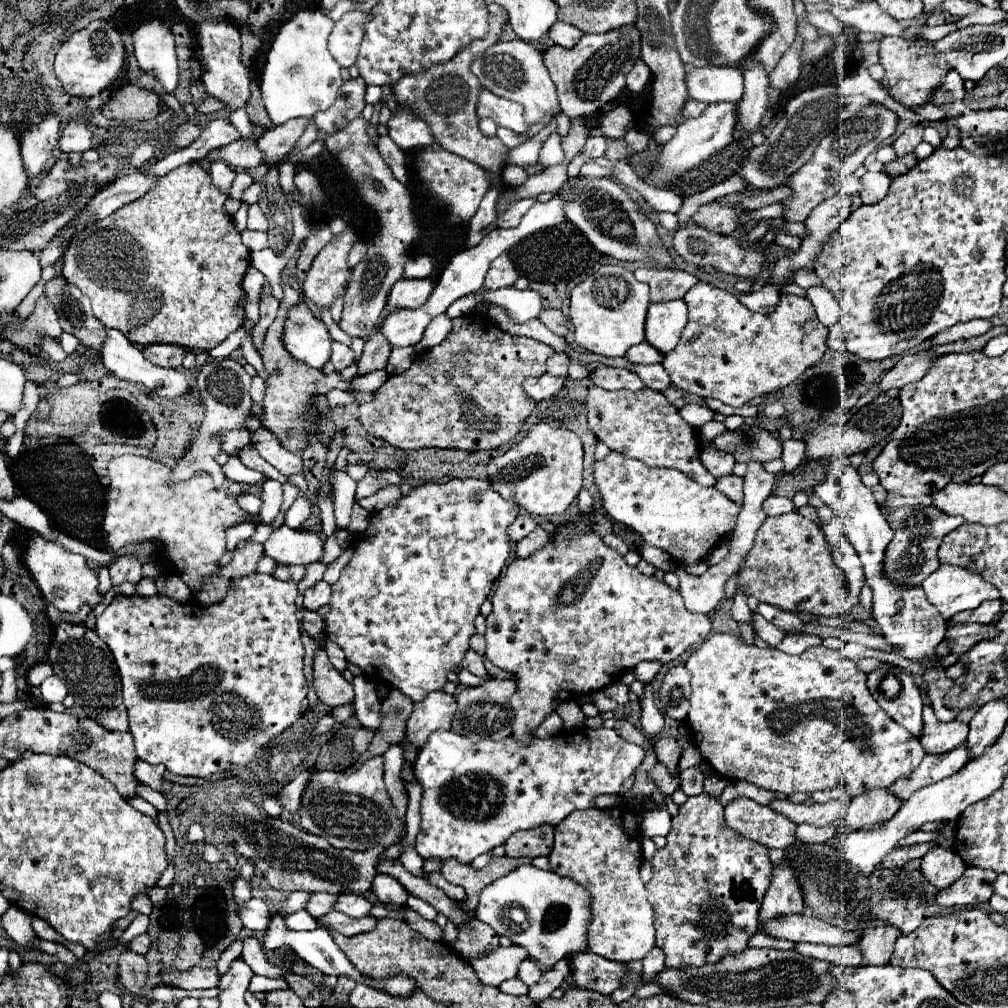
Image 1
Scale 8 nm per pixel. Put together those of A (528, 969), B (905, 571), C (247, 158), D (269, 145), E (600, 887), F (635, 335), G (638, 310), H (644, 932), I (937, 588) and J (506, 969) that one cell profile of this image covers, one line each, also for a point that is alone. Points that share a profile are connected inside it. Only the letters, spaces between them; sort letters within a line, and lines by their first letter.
A
B
C
D
E H
F G
I
J

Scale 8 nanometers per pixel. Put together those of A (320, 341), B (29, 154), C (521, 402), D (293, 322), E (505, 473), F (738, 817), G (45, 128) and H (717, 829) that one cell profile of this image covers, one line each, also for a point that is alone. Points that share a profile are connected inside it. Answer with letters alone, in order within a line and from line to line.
A D
B G
C
E
F
H

